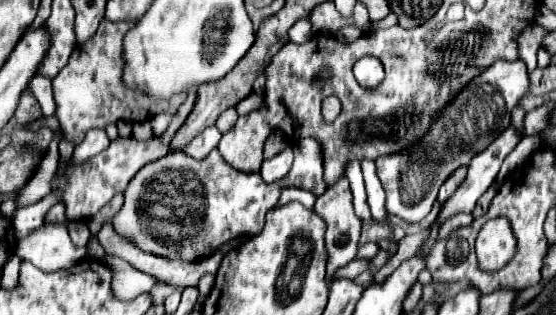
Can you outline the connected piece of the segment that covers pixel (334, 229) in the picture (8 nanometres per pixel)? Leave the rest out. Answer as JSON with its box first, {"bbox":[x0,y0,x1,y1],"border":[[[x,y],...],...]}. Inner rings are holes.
{"bbox":[315,180,361,284],"border":[[[339,180],[337,184],[329,186],[315,202],[315,212],[323,216],[327,222],[327,234],[325,234],[325,246],[329,252],[327,260],[327,284],[333,282],[335,272],[343,266],[347,266],[355,256],[357,256],[357,246],[359,246],[359,232],[361,232],[361,220],[353,212],[351,204],[351,188],[347,180]]]}

